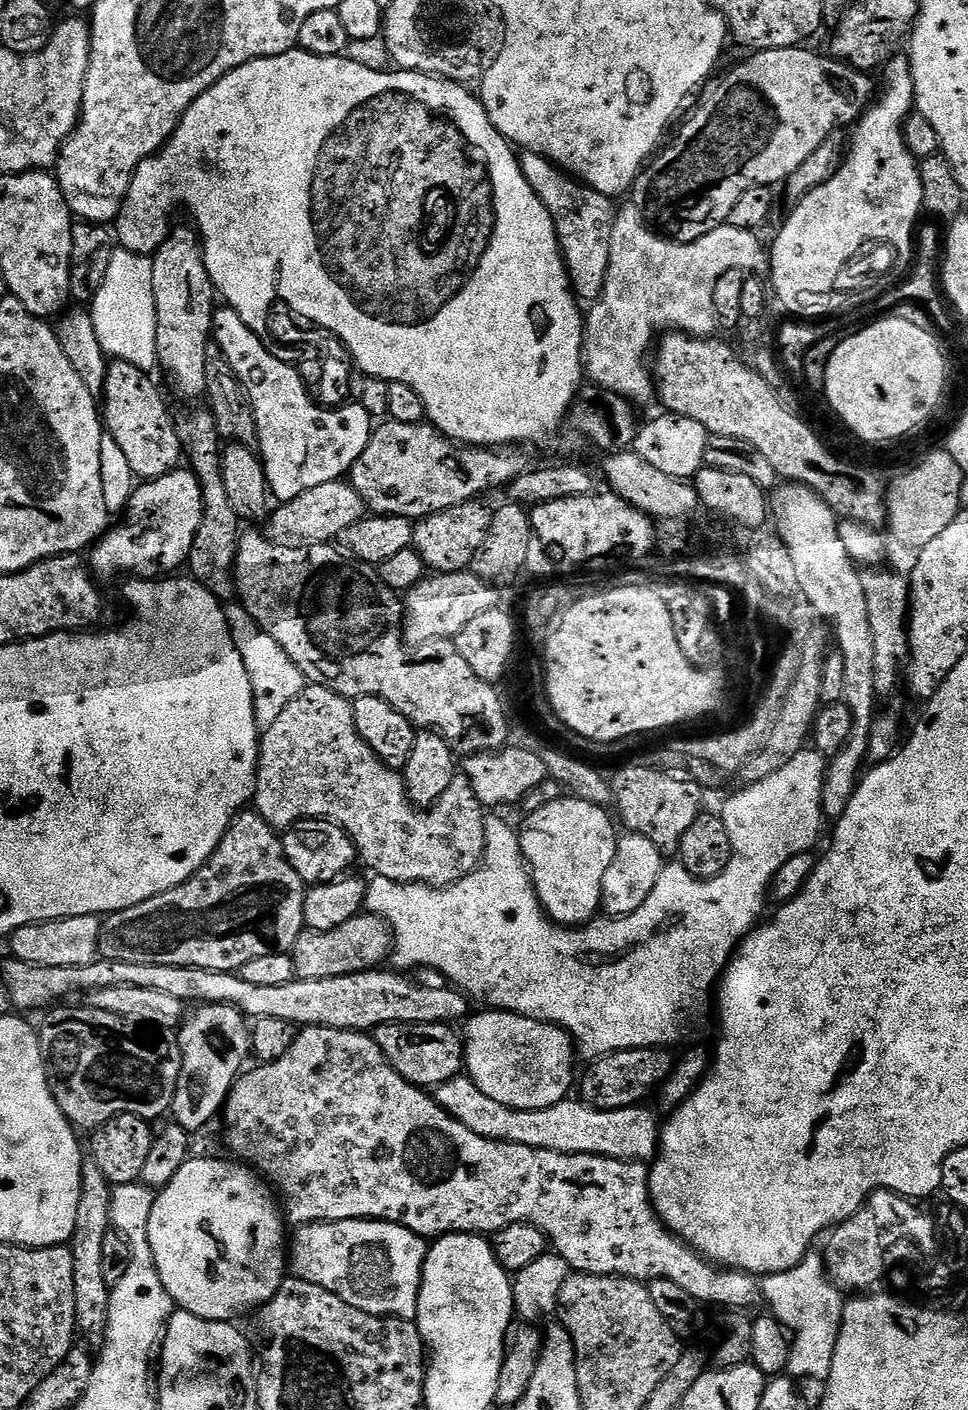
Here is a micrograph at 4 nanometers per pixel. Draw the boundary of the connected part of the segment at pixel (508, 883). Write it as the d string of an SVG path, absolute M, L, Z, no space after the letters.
M805 750L794 754L794 758L790 758L790 762L786 762L786 766L782 766L782 770L774 770L774 774L770 774L766 778L759 780L757 784L749 784L741 787L741 792L736 793L730 797L724 804L724 812L722 811L722 819L726 830L730 834L732 839L732 857L730 862L726 866L726 870L722 870L722 874L718 874L713 880L698 880L695 876L691 876L684 865L679 862L668 862L665 863L663 870L660 872L658 882L654 882L654 890L650 890L650 898L646 898L646 902L642 902L642 906L638 906L638 910L634 914L629 916L621 916L619 918L601 918L593 919L591 922L583 926L561 926L553 924L548 919L548 913L544 911L544 907L540 905L540 899L536 893L536 887L532 885L532 874L528 870L528 864L524 861L524 855L522 854L522 846L520 845L520 838L515 827L511 828L504 820L499 820L496 814L489 815L484 821L484 858L479 868L475 868L473 872L466 878L459 880L457 884L451 884L448 888L431 888L429 884L399 884L394 882L390 878L382 878L381 876L373 875L371 879L367 881L368 892L364 896L364 908L367 909L371 915L384 921L385 925L390 929L390 961L392 960L391 967L396 970L408 970L404 968L412 968L411 970L423 970L426 968L433 968L435 972L441 972L442 975L447 978L449 985L455 986L459 991L467 994L473 1001L481 1000L481 1005L487 1006L492 1010L499 1010L501 1012L517 1012L520 1016L526 1018L534 1018L535 1020L541 1020L547 1024L556 1024L559 1028L569 1032L572 1035L575 1047L578 1049L581 1057L588 1056L587 1058L599 1058L602 1056L608 1056L612 1052L621 1052L622 1050L630 1050L631 1048L658 1048L661 1046L673 1046L672 1044L684 1043L684 1046L692 1046L697 1042L703 1041L703 1036L708 1032L708 1019L712 1016L712 987L717 987L718 981L721 979L722 973L728 966L728 961L732 959L735 951L739 948L740 943L744 940L745 936L752 931L753 928L757 927L761 923L762 917L760 915L764 912L764 902L769 899L769 888L771 886L772 879L782 868L786 865L788 859L793 858L796 854L802 854L803 852L811 852L816 848L816 839L820 836L820 820L822 821L822 794L824 793L824 774L826 771L826 760L825 757L821 756L819 752L815 750Z

